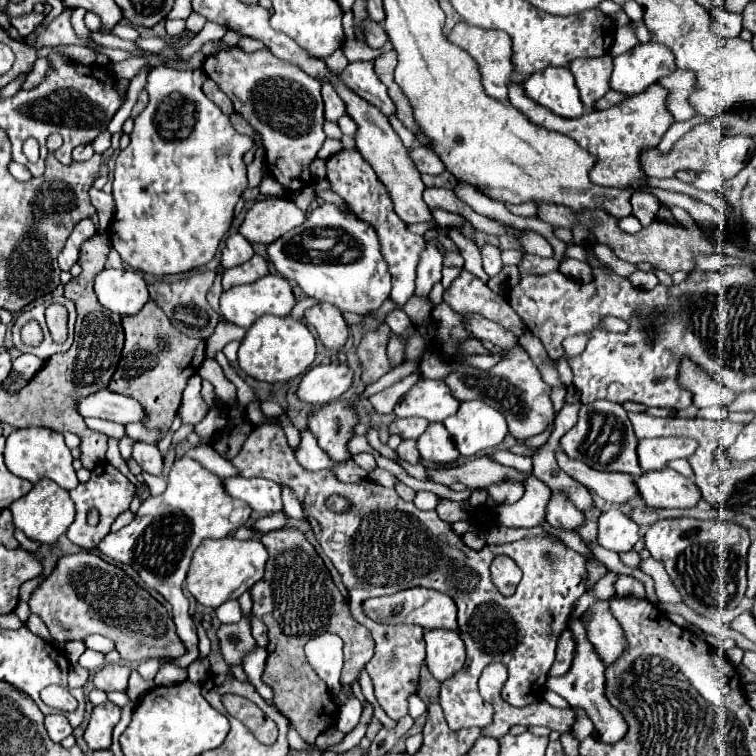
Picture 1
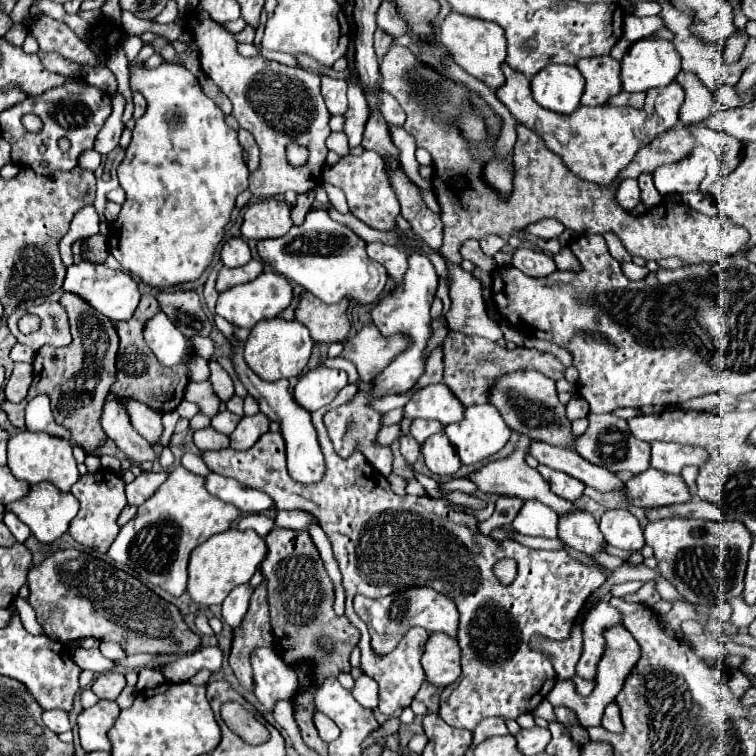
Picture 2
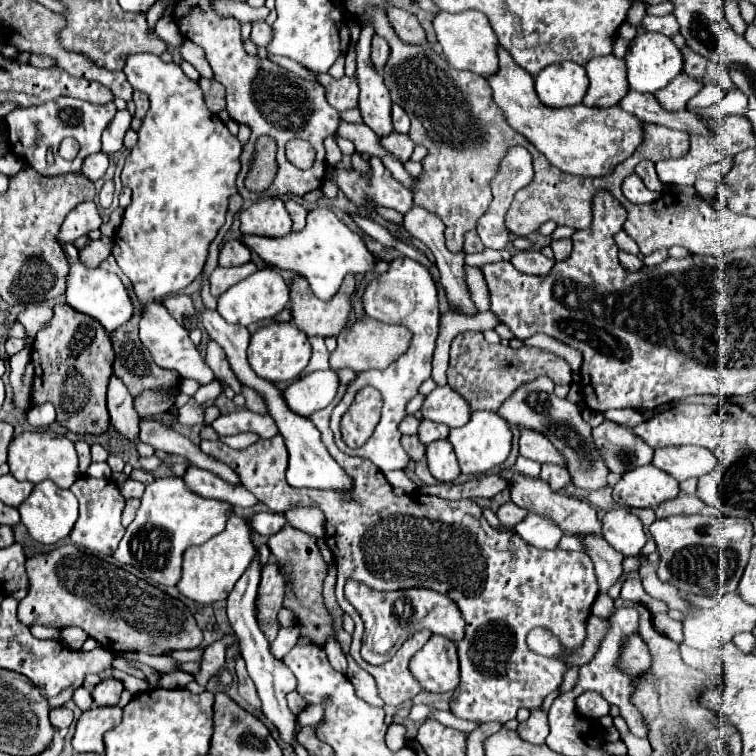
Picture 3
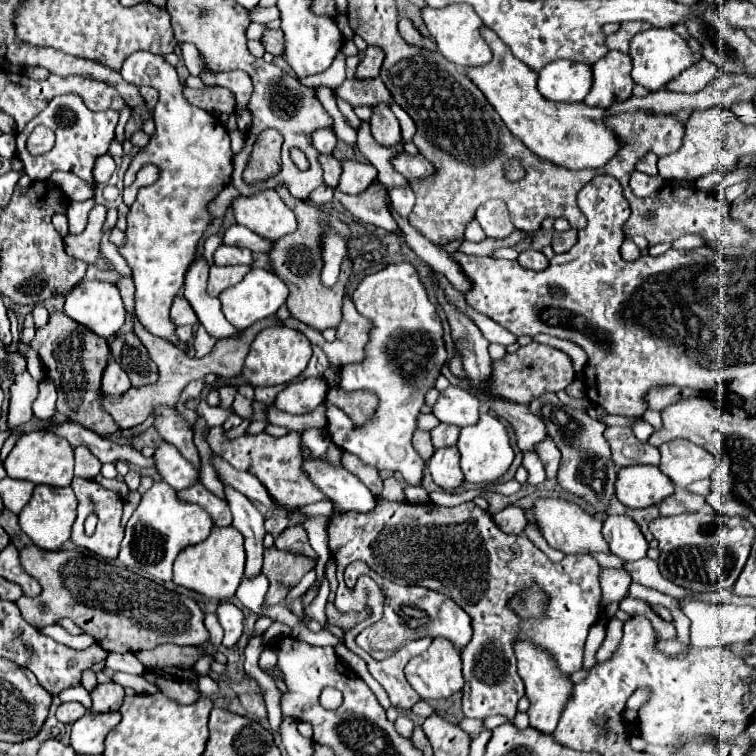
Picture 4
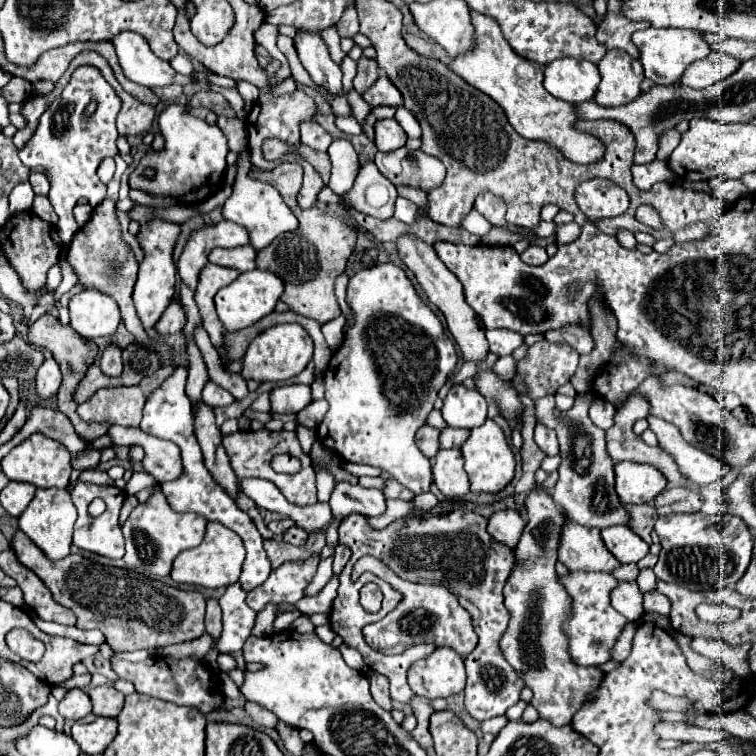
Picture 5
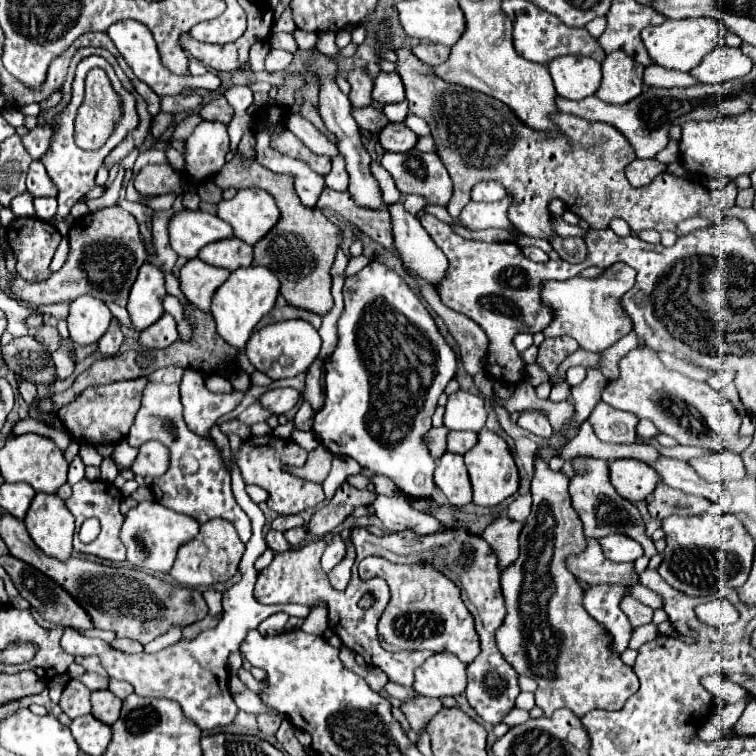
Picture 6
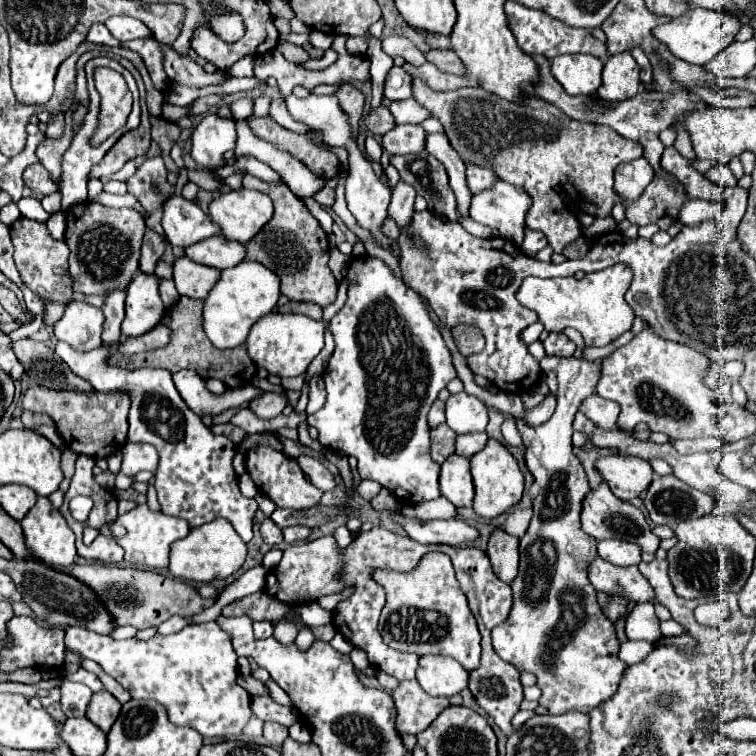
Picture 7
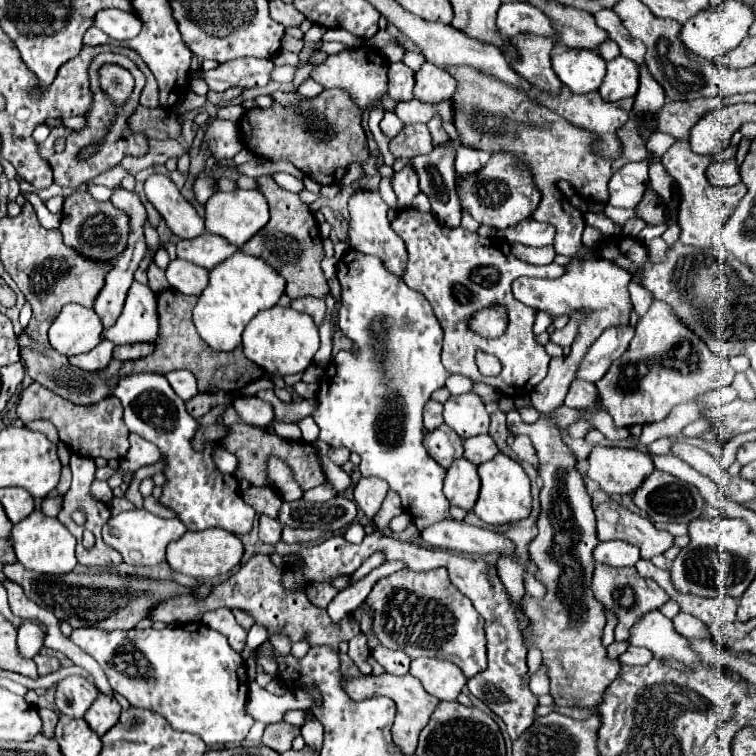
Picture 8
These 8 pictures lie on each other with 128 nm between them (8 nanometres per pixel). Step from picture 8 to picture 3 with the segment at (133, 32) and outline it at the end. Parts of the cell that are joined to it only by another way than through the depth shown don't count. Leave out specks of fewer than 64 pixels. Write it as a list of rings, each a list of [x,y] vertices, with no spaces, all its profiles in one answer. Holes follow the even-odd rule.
[[[134,54],[128,58],[124,74],[134,90],[148,94],[150,110],[142,120],[138,144],[130,150],[122,170],[122,184],[132,188],[132,204],[126,208],[122,226],[114,236],[112,254],[122,272],[130,278],[134,294],[142,304],[140,340],[150,350],[154,362],[160,368],[180,372],[182,378],[194,378],[202,384],[208,384],[214,378],[210,368],[204,364],[198,348],[188,338],[188,330],[168,314],[162,300],[166,294],[184,290],[200,276],[208,256],[208,246],[224,224],[228,198],[236,194],[242,144],[228,132],[224,122],[206,108],[200,86],[192,82],[178,64],[166,64],[164,60],[160,60],[160,56],[154,54]]]

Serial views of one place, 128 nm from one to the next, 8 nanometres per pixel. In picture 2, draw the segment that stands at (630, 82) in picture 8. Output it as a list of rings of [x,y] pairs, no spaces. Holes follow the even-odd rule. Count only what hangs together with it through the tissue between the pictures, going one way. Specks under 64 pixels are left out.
[[[612,56],[584,58],[576,66],[586,78],[586,88],[582,94],[584,106],[608,104],[608,100],[622,90],[620,62]]]

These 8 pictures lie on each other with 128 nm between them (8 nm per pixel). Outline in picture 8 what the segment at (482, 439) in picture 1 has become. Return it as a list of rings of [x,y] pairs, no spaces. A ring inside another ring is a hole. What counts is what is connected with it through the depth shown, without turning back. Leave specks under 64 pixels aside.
[[[500,452],[490,462],[480,464],[478,474],[480,474],[480,480],[482,480],[482,490],[480,490],[478,502],[474,506],[474,514],[482,522],[492,524],[492,526],[500,526],[500,524],[518,522],[518,520],[524,520],[524,518],[530,516],[530,510],[532,510],[530,480],[516,460],[512,460],[512,458],[508,458],[506,454]]]

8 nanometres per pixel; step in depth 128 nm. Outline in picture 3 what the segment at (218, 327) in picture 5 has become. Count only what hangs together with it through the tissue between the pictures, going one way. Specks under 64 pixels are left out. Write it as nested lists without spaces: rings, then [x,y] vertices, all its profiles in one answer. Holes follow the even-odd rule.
[[[248,262],[244,266],[234,266],[234,268],[224,268],[224,266],[218,266],[214,268],[214,272],[210,274],[210,294],[212,296],[220,296],[222,292],[226,292],[230,286],[238,284],[240,280],[248,278],[250,274],[254,274],[258,268]]]

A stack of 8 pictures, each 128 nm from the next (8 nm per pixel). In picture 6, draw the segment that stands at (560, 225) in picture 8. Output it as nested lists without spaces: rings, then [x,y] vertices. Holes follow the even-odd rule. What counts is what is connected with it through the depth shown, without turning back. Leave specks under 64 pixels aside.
[[[418,44],[412,52],[408,48],[398,48],[396,66],[406,86],[410,112],[430,124],[438,156],[454,182],[454,196],[446,206],[452,216],[462,212],[470,200],[470,188],[480,180],[498,180],[514,198],[514,204],[508,210],[514,226],[526,236],[546,240],[552,238],[552,214],[548,204],[553,198],[564,200],[568,210],[584,218],[590,228],[608,228],[610,220],[618,216],[624,218],[634,232],[648,228],[658,232],[676,230],[678,222],[696,216],[710,204],[704,186],[666,172],[644,187],[632,188],[624,178],[624,166],[630,164],[636,154],[614,126],[556,112],[550,114],[556,130],[538,132],[522,124],[500,100],[434,78],[432,68],[450,58],[448,46]]]

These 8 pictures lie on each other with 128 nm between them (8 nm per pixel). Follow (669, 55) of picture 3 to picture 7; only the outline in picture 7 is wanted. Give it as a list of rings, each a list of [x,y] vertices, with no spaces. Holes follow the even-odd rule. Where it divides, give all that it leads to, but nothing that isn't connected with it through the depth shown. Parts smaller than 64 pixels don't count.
[[[692,8],[680,18],[670,20],[668,24],[662,24],[654,28],[654,36],[662,40],[678,58],[690,62],[690,64],[700,64],[704,66],[710,62],[718,52],[722,52],[726,46],[730,46],[738,34],[742,24],[730,16],[730,12],[710,12],[708,8]]]

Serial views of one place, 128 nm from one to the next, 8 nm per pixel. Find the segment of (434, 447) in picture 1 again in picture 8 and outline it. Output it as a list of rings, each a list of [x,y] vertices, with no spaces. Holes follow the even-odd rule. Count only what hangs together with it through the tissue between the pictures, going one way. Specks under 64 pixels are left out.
[[[466,458],[454,460],[444,478],[444,494],[450,500],[450,504],[460,506],[464,510],[472,510],[478,492],[480,492],[480,476],[476,466]]]

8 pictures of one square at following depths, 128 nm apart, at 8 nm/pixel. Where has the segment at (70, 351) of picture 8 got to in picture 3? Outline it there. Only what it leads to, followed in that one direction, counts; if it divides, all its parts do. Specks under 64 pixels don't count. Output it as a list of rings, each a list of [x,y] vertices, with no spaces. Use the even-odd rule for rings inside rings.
[[[72,244],[64,246],[64,252],[72,264],[70,270],[70,278],[68,278],[68,290],[66,290],[66,304],[70,308],[74,308],[76,312],[82,312],[94,320],[98,320],[106,332],[114,332],[116,328],[120,328],[122,324],[126,324],[132,316],[132,302],[126,294],[126,288],[122,286],[120,278],[116,274],[110,274],[106,270],[88,270],[78,262],[78,250]]]

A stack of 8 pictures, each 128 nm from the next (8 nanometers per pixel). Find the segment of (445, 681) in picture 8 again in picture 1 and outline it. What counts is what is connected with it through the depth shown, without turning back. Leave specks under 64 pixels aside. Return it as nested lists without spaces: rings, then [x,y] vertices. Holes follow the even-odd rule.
[[[428,630],[426,640],[426,666],[432,676],[440,682],[452,678],[464,666],[464,642],[458,632],[450,630]]]

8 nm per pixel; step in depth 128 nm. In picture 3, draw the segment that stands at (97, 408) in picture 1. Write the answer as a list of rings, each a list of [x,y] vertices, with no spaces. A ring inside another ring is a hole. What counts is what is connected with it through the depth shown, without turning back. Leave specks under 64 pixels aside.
[[[142,422],[140,424],[140,440],[154,446],[156,450],[164,450],[170,454],[184,456],[190,464],[214,472],[216,476],[222,476],[222,480],[230,480],[230,484],[242,486],[238,476],[234,476],[232,468],[226,468],[226,464],[220,464],[220,460],[210,460],[210,456],[204,456],[204,452],[192,444],[188,438],[174,432],[170,426],[158,424],[158,422]]]

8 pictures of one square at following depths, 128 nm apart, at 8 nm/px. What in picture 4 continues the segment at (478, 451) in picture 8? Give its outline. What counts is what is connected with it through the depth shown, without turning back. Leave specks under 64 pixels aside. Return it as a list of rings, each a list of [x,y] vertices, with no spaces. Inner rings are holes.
[[[440,424],[434,430],[430,430],[432,436],[432,444],[436,448],[444,448],[444,446],[454,446],[458,442],[458,426],[450,426],[450,424]]]

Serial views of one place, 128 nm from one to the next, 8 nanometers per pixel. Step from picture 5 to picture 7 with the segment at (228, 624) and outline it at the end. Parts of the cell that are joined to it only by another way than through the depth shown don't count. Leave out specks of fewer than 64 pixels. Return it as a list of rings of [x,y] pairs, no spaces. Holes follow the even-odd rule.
[[[310,602],[310,604],[300,604],[298,614],[302,618],[302,622],[306,622],[308,626],[324,626],[332,620],[332,612],[324,610],[318,602]],[[206,622],[206,624],[190,624],[186,628],[182,628],[176,634],[170,636],[162,636],[156,634],[150,640],[112,640],[110,636],[100,636],[96,632],[90,632],[86,628],[66,628],[66,638],[64,638],[66,646],[72,652],[78,652],[90,660],[94,660],[96,664],[100,664],[100,668],[110,674],[118,684],[122,684],[132,698],[152,698],[156,702],[160,702],[172,724],[176,726],[188,726],[198,730],[204,738],[218,738],[218,740],[232,740],[236,736],[242,734],[244,726],[248,724],[252,710],[250,710],[250,694],[238,686],[238,656],[232,650],[232,642],[228,638],[228,634],[224,630],[218,628],[218,624],[214,622]]]

